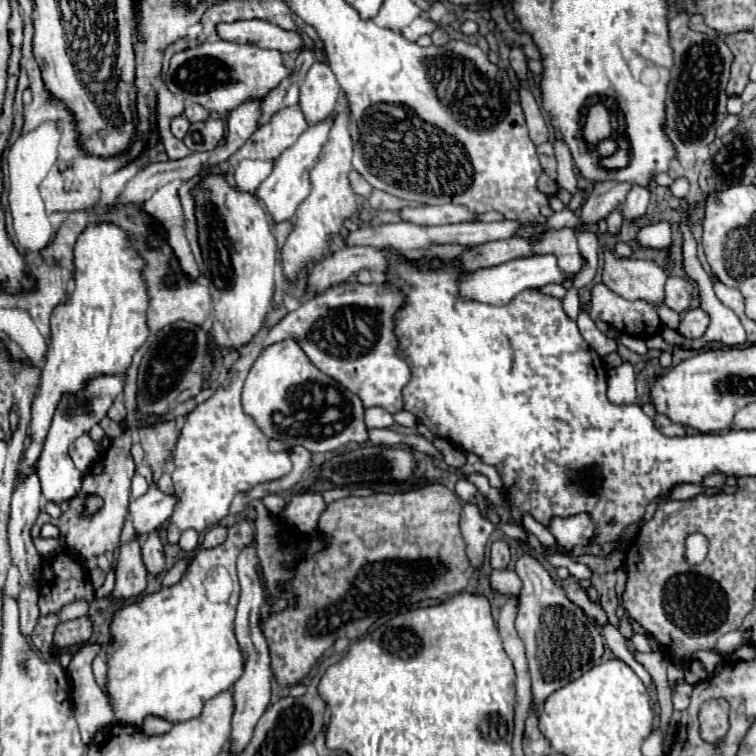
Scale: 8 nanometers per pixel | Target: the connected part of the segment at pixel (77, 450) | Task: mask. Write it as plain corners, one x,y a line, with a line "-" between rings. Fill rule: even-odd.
87,434
79,436
79,438
71,444
69,456
71,456
71,460
75,462
75,466
77,466
81,472
91,470
91,468
99,462
97,446
93,444
93,440
91,440

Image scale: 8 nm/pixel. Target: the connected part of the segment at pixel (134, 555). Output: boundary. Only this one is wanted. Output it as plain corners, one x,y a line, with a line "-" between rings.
133,534
127,542
121,544
119,560
115,566
115,590
111,592
111,598
115,602
137,598
147,588
147,570
141,560
139,540
139,534

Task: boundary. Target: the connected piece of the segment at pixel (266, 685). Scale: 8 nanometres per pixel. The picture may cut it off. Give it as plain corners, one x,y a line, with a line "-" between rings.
251,544
249,548
245,548
239,554
237,560
237,572
239,572
239,582
241,582
241,600
237,604
237,618
235,618
235,634
239,640
241,650
245,652
247,660
245,660
245,672
243,676
237,680
237,684
233,686
233,700
235,700
235,714
233,714
233,730
231,730
231,744
229,750
241,752
253,734
253,728
257,724
257,720
261,718
261,714
265,712
265,708
269,706
269,696
271,696
271,668
269,668
269,650
267,650
267,642
263,638
261,632
261,606
263,606
263,588
261,588
261,580
255,572
259,558
255,552
255,544

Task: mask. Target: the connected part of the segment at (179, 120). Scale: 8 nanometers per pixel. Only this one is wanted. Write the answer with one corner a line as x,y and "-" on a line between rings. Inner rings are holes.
177,116
173,122
171,122
171,132
177,136
177,138
183,138
185,132
189,130
189,120
185,116

